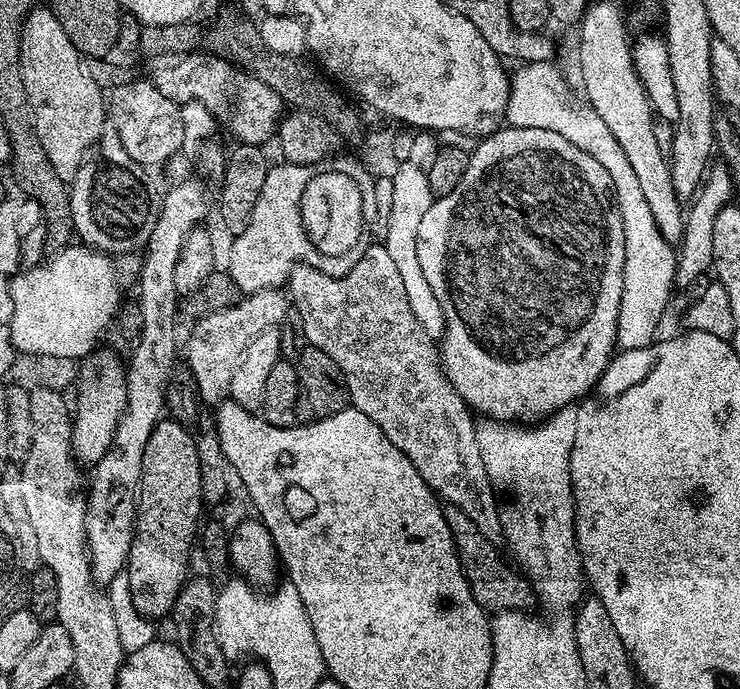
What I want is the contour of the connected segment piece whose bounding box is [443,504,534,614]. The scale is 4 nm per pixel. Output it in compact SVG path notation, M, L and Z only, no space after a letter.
M444 504L443 509L446 526L450 526L450 534L464 571L464 577L468 579L468 585L478 606L482 606L492 614L531 609L528 607L534 604L532 585L507 559L504 561L500 557L501 549L492 544L490 538L486 538L486 534L482 534L482 530L478 530L478 526L474 526L474 522L470 522L470 518L466 518L462 510L458 510L458 506Z

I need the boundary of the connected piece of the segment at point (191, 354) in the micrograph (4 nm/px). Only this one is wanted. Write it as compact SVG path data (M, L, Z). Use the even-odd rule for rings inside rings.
M280 288L258 290L245 295L243 299L241 304L236 302L220 312L199 317L188 336L188 345L185 348L183 345L182 356L188 359L196 395L205 405L219 405L229 395L228 379L232 376L234 362L238 362L242 350L246 350L246 346L250 346L267 328L275 329L290 307L289 297Z

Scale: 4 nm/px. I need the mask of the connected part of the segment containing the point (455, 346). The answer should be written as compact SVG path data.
M504 126L483 137L477 144L480 145L476 149L471 149L462 182L458 182L450 194L435 197L430 210L426 210L426 215L422 217L422 226L418 226L418 263L422 265L438 302L442 302L444 335L438 344L440 365L444 367L446 378L454 390L458 390L473 413L481 412L481 417L490 420L539 422L559 408L575 405L589 395L617 351L620 303L626 295L626 285L622 282L624 223L614 203L612 179L602 162L586 154L586 150L578 150L560 134L551 130Z

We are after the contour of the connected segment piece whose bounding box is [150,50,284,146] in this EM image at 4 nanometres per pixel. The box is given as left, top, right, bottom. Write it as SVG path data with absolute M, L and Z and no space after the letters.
M202 51L153 59L150 83L166 98L175 100L179 105L190 100L200 102L217 121L222 122L224 119L228 123L237 141L261 146L268 140L270 142L284 114L284 103L280 95L253 74L241 71L223 55L207 56Z

